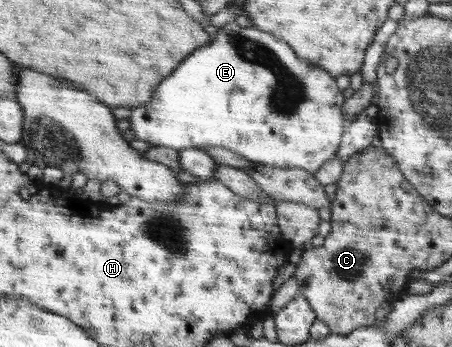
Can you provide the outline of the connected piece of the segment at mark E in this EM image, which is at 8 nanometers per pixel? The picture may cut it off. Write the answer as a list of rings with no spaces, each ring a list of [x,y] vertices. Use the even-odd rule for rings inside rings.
[[[236,21],[223,25],[218,29],[217,35],[211,42],[196,49],[194,54],[190,54],[190,58],[186,58],[186,62],[182,62],[182,66],[178,70],[174,70],[174,74],[170,78],[166,78],[166,82],[162,82],[162,86],[158,86],[158,94],[156,94],[156,104],[152,100],[152,104],[133,108],[129,116],[130,130],[134,132],[134,136],[138,140],[144,140],[153,145],[167,146],[176,150],[189,148],[202,148],[208,146],[223,146],[228,150],[241,154],[244,158],[252,162],[262,163],[280,168],[303,168],[316,174],[325,162],[334,158],[340,138],[342,138],[342,126],[344,126],[343,115],[344,96],[336,86],[336,80],[329,71],[322,67],[314,66],[314,63],[298,58],[297,53],[290,48],[284,40],[276,38],[270,31],[260,30],[257,27],[242,28]]]

